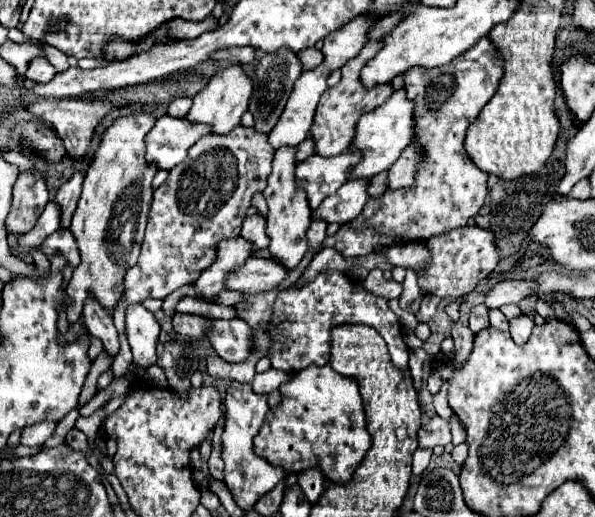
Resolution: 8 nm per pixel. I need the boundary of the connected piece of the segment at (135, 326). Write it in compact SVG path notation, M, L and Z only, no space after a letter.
M135 303L127 307L127 337L133 351L133 361L147 369L155 365L155 345L159 337L159 323L151 311L147 311L143 305Z

